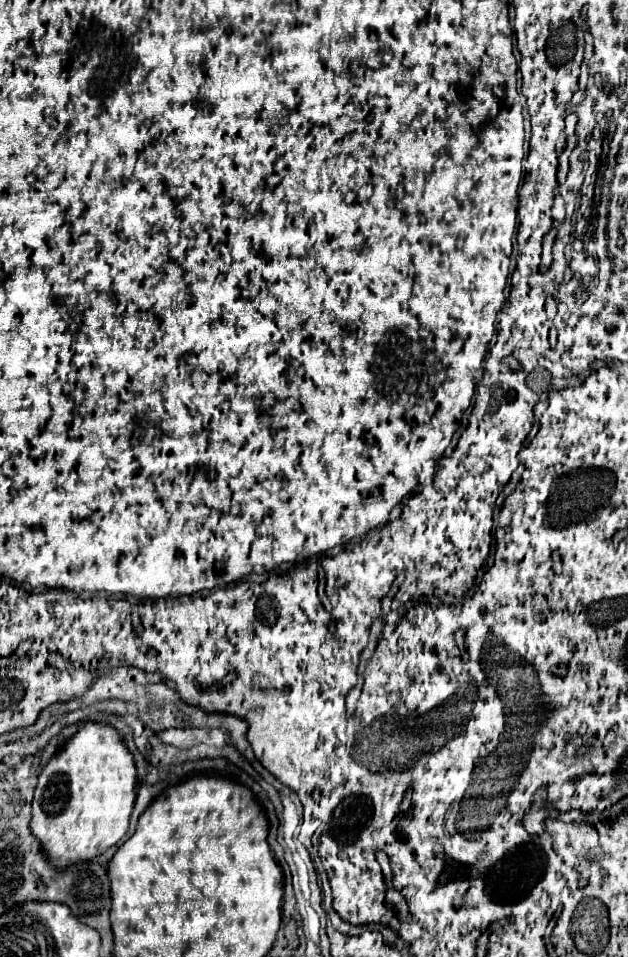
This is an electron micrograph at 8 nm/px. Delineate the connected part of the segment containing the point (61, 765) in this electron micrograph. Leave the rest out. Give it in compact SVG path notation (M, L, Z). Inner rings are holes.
M82 724L46 762L32 800L30 830L56 868L92 860L128 832L138 774L132 752L110 724Z

